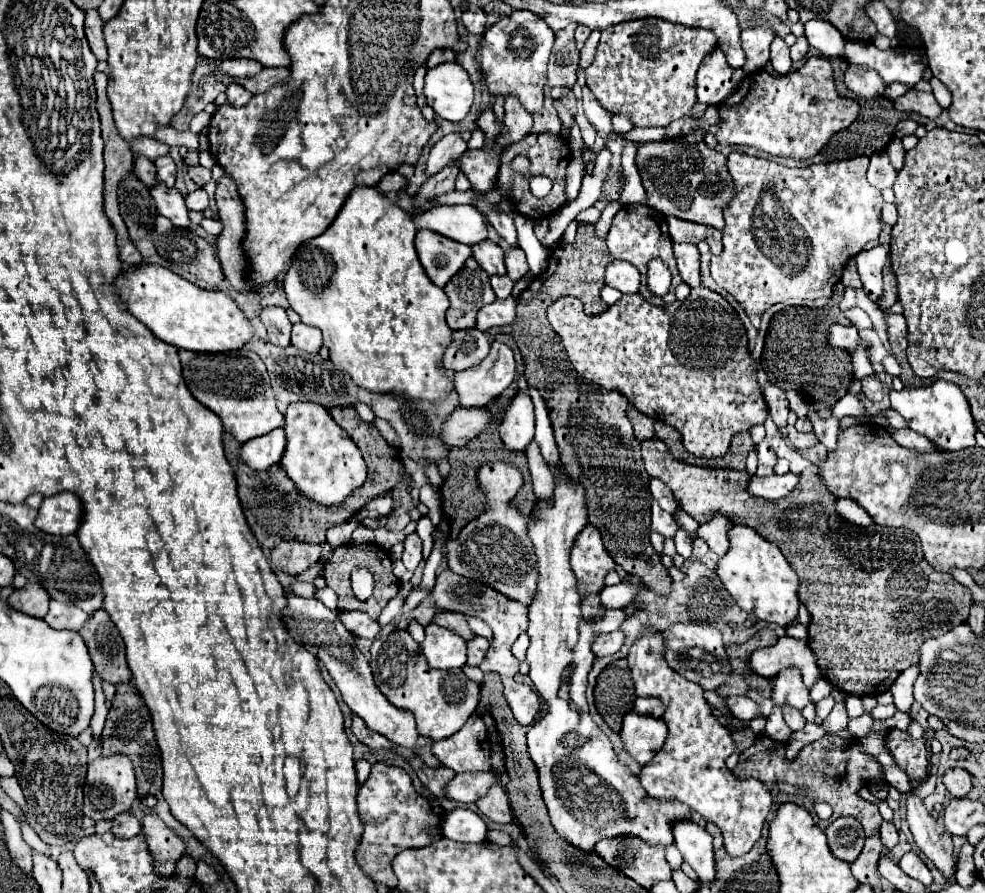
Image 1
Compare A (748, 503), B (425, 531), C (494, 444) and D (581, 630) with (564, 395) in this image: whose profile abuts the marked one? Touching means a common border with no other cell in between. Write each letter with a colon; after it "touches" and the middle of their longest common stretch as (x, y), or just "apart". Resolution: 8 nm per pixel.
A: touches (642, 461)
B: apart
C: apart
D: touches (583, 490)

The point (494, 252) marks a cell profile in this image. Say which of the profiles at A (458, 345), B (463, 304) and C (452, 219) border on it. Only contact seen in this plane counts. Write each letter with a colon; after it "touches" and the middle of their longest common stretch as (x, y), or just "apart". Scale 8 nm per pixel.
A: apart
B: touches (480, 265)
C: touches (478, 242)

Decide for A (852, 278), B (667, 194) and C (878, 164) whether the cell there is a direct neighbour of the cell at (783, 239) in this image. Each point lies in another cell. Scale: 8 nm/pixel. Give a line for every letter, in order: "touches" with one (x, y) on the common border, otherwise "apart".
A: touches (844, 267)
B: touches (731, 197)
C: touches (867, 179)

